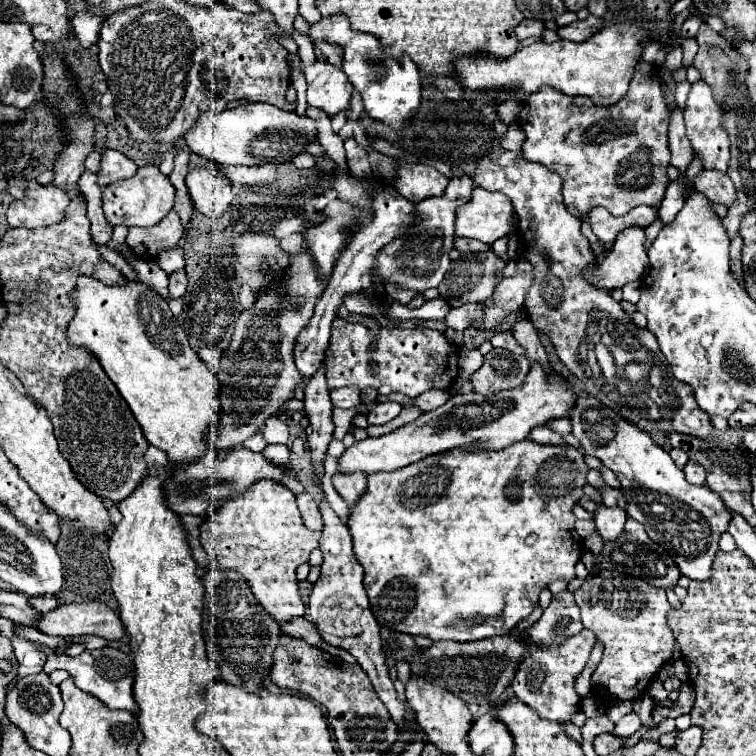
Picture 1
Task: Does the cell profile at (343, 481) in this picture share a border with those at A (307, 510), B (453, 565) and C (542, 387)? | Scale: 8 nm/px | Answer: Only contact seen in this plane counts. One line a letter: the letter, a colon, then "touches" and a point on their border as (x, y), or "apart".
A: apart
B: touches (363, 492)
C: touches (353, 472)

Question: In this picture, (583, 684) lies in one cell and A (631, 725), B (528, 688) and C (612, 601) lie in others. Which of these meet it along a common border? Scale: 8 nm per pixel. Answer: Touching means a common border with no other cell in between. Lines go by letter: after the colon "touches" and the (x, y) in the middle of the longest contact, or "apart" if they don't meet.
A: apart
B: touches (581, 671)
C: touches (598, 663)

